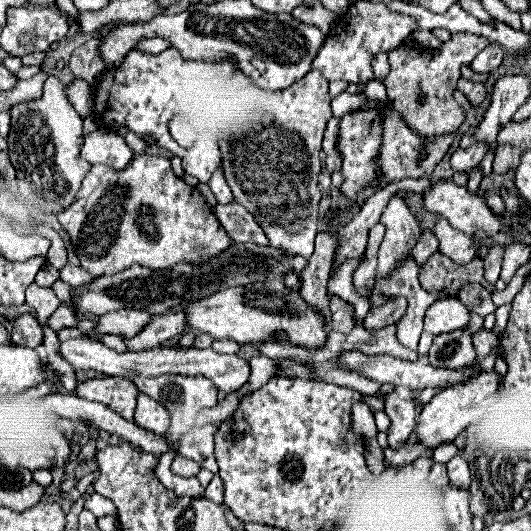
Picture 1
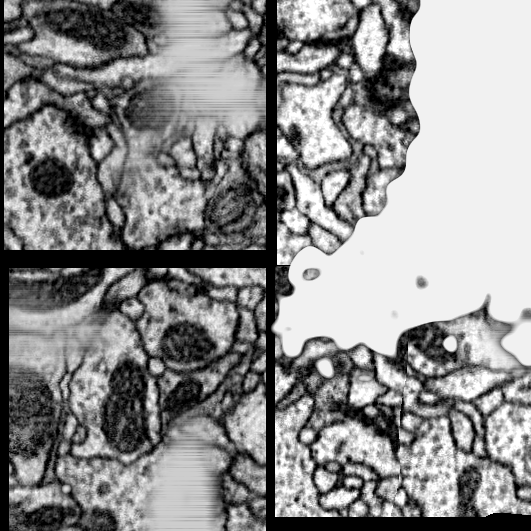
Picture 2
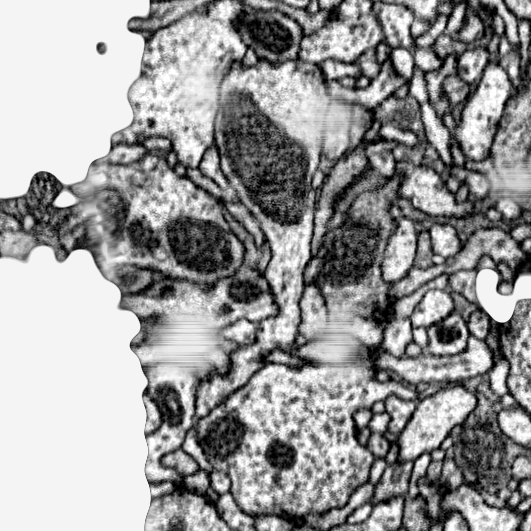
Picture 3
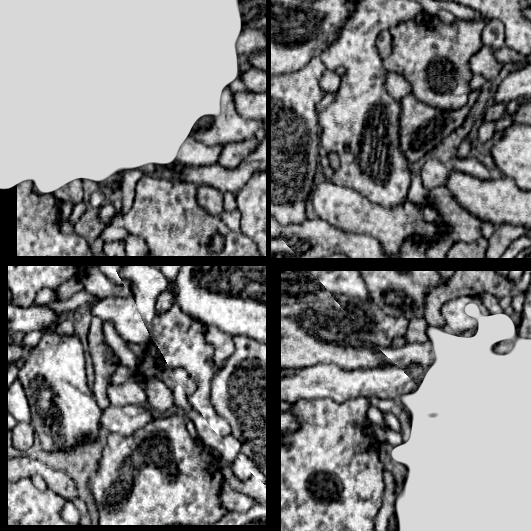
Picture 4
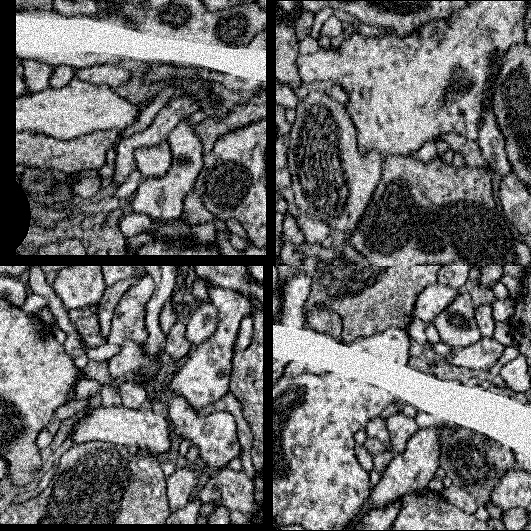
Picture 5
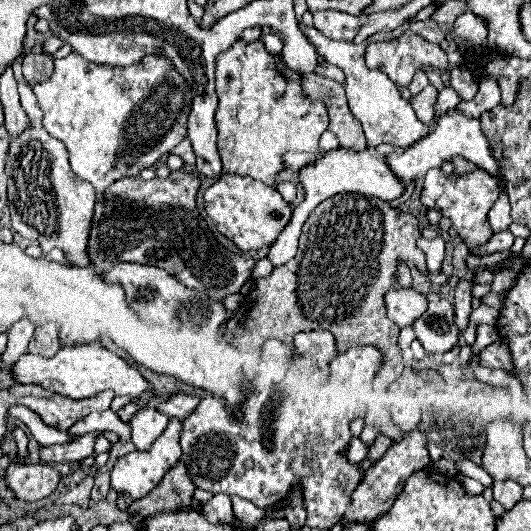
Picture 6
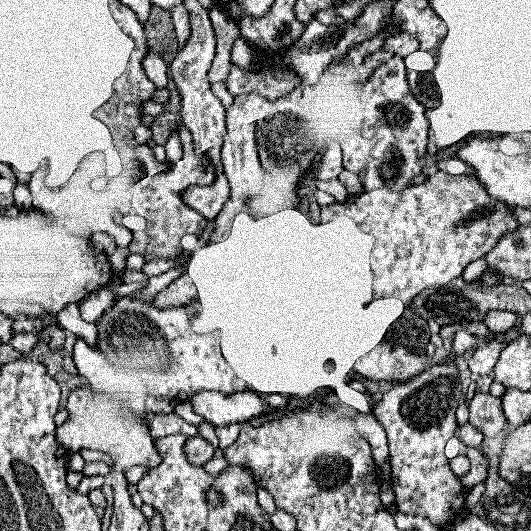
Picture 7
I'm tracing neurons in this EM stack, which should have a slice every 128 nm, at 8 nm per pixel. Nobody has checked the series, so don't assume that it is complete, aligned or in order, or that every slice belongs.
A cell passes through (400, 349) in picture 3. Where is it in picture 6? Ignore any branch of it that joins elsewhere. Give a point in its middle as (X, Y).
(290, 434)

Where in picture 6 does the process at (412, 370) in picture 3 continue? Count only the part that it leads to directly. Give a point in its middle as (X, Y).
(497, 356)

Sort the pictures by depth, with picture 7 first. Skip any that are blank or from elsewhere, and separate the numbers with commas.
7, 2, 4, 1, 3, 5, 6

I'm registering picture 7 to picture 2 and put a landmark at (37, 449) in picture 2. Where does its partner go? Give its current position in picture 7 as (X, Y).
(305, 191)

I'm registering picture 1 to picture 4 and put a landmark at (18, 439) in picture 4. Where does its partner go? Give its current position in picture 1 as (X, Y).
(3, 170)

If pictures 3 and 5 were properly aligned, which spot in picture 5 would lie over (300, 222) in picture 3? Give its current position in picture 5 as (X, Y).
(36, 473)

